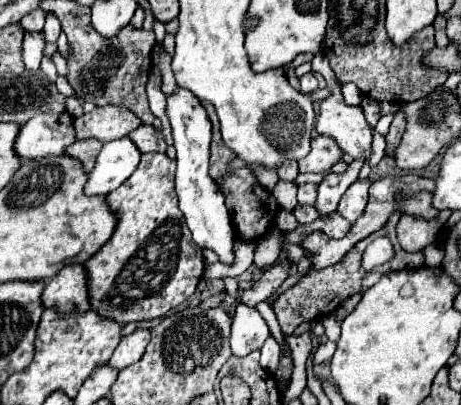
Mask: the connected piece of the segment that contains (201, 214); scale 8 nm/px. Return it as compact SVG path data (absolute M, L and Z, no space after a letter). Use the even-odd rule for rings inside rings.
M177 87L171 95L167 95L167 117L171 121L173 143L177 149L177 175L175 175L175 191L179 195L179 209L185 215L187 227L193 235L193 241L203 249L213 249L219 255L219 261L225 265L233 265L233 243L235 229L225 205L223 193L217 189L215 181L207 173L209 169L209 143L211 143L211 121L207 117L201 101L185 87Z

